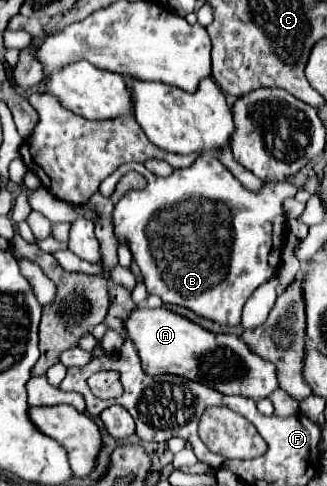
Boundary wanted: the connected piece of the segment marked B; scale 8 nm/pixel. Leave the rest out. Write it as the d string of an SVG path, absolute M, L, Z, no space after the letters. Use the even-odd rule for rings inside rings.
M201 154L189 168L175 170L167 178L151 174L137 162L123 164L101 182L99 192L103 196L111 196L119 178L127 174L127 170L143 174L147 178L147 186L143 190L129 190L121 196L113 210L113 224L117 240L125 238L131 244L131 254L141 268L147 292L157 294L163 304L185 306L197 316L209 318L221 326L237 326L241 322L241 310L247 298L277 274L287 230L283 202L293 198L299 188L293 182L283 180L265 182L259 190L249 190L239 184L239 180L235 180L213 154ZM275 222L283 222L283 228L277 230Z

